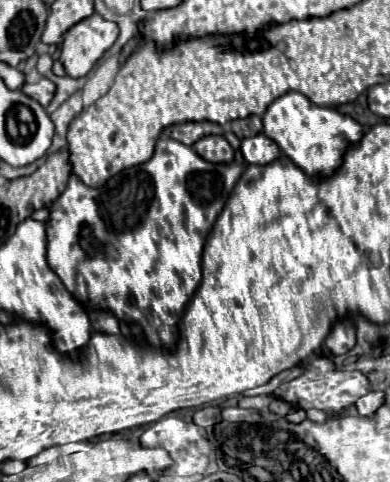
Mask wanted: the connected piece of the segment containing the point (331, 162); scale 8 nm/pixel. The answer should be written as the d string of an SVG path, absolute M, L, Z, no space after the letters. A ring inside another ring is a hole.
M301 92L283 94L263 114L263 134L275 140L281 152L285 152L285 156L289 156L299 168L305 168L305 172L317 172L317 176L333 172L333 168L341 164L345 144L349 144L349 140L359 140L361 132L363 128L351 116L333 108L317 106Z

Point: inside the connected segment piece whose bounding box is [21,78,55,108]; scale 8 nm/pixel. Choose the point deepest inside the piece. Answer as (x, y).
(42, 91)

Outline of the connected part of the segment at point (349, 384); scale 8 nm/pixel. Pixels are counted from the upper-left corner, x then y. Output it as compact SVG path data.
M317 356L317 360L313 360L313 364L309 364L309 368L305 368L305 372L299 378L281 384L273 392L273 396L287 400L293 408L303 408L303 410L317 408L317 410L323 410L325 414L331 416L331 414L339 414L347 406L355 404L369 390L371 390L369 380L361 372L357 372L357 370L353 370L353 372L337 370L335 364L327 356Z

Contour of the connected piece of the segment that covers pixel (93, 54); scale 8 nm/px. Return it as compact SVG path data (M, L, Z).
M97 12L83 18L63 34L61 44L61 64L67 76L81 78L91 72L97 60L113 46L119 36L115 22L105 20Z

